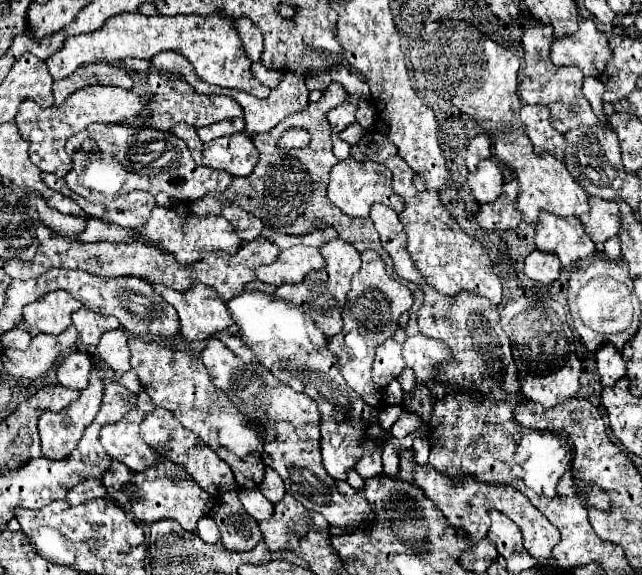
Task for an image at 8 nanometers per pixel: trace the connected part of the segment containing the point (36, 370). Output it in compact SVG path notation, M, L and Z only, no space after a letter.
M70 326L66 332L58 336L50 334L38 334L34 336L32 344L28 350L18 352L18 350L4 350L2 360L4 360L4 372L14 376L14 378L38 378L46 374L58 356L68 352L78 340L78 332L74 326Z

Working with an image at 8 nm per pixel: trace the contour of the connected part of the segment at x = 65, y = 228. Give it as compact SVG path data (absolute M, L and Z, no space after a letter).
M28 194L28 206L38 212L40 222L44 226L52 228L54 232L62 232L62 236L66 236L66 238L74 238L78 232L82 232L82 228L86 224L86 220L74 220L74 216L66 216L54 208L50 208L46 204L46 200L42 200L38 194Z

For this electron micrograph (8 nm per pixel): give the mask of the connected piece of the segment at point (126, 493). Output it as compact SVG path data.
M114 460L102 482L108 490L108 498L118 502L118 506L122 506L124 512L132 514L138 522L146 524L170 518L176 520L184 530L196 532L196 522L202 516L208 516L214 508L214 498L208 492L202 492L194 480L186 480L186 472L182 472L182 468L166 464L166 460L158 460L158 464L152 464L146 468L146 472L130 472L130 468Z

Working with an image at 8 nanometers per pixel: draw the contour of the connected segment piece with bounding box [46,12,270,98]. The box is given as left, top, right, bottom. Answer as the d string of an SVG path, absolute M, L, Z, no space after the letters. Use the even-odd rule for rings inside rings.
M132 14L110 18L98 32L70 36L62 50L58 50L46 64L54 80L70 76L82 64L106 62L112 64L124 60L128 56L152 60L156 54L174 50L190 60L200 80L222 86L244 90L256 98L266 98L270 88L258 84L254 76L250 76L250 60L242 52L242 44L234 32L234 20L226 20L224 16L144 16Z

